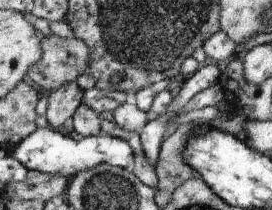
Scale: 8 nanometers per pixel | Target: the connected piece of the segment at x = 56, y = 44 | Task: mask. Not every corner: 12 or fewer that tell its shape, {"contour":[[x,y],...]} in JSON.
{"contour":[[42,37],[28,78],[57,90],[88,71],[82,40]]}

